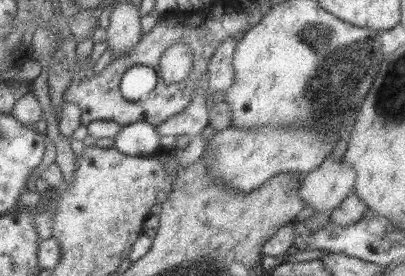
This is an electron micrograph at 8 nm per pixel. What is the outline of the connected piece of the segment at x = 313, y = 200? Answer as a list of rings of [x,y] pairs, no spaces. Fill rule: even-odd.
[[[325,158],[316,170],[305,174],[300,194],[318,213],[333,211],[354,189],[356,171],[343,158]]]

